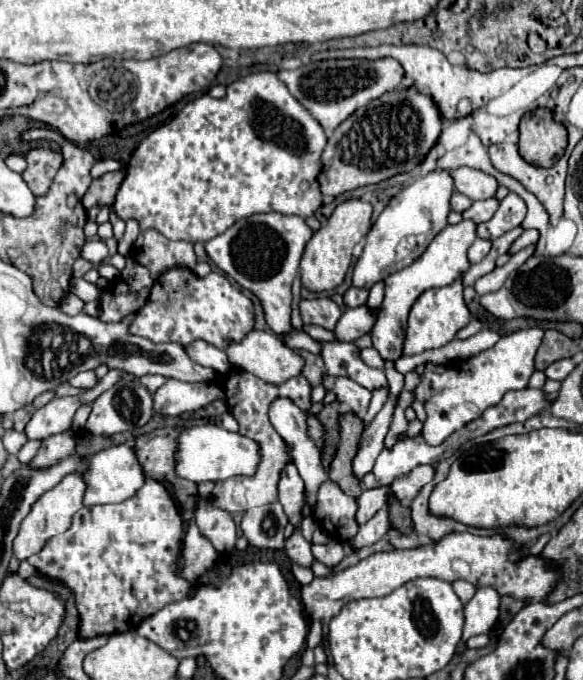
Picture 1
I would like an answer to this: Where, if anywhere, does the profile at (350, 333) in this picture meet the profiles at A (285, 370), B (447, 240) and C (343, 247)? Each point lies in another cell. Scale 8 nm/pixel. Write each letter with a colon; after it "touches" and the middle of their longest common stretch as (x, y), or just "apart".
A: apart
B: touches (374, 322)
C: apart

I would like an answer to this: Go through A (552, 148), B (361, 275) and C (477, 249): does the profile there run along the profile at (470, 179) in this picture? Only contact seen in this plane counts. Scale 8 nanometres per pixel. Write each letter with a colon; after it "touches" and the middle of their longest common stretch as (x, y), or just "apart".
A: apart
B: touches (451, 180)
C: apart

